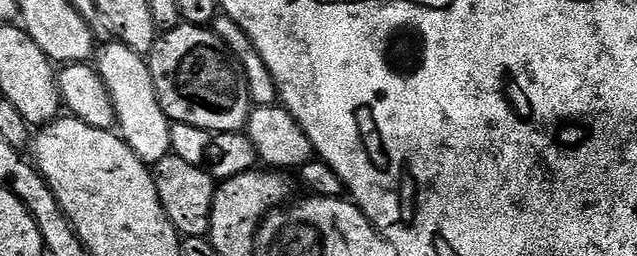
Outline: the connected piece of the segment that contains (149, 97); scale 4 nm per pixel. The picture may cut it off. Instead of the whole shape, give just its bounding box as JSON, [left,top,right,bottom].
[97,44,172,166]

